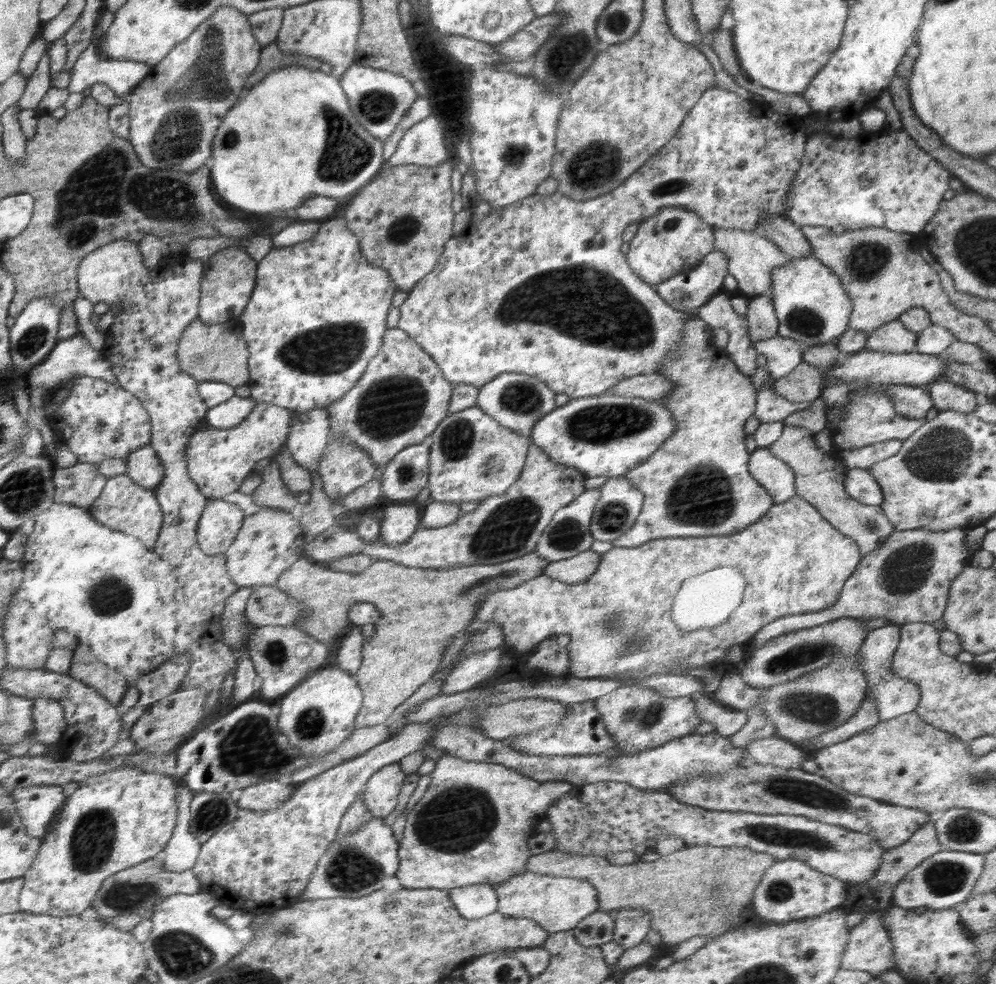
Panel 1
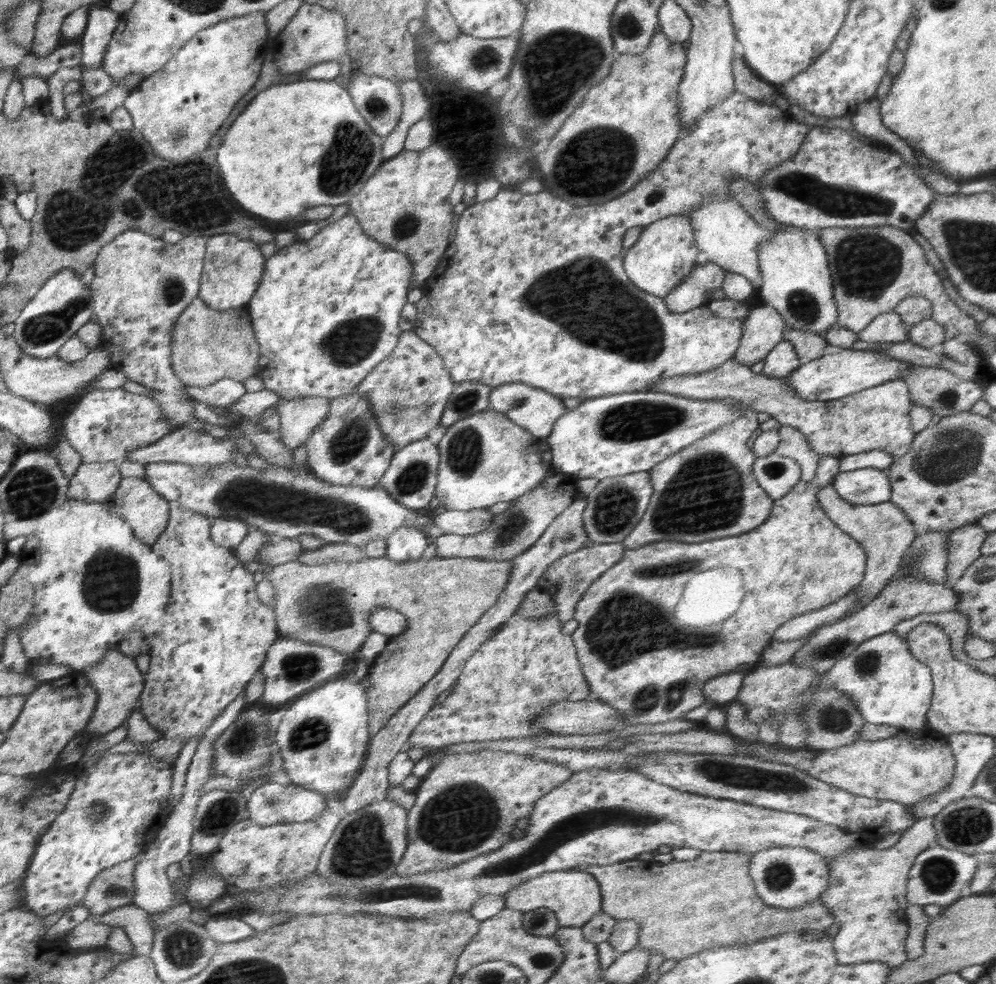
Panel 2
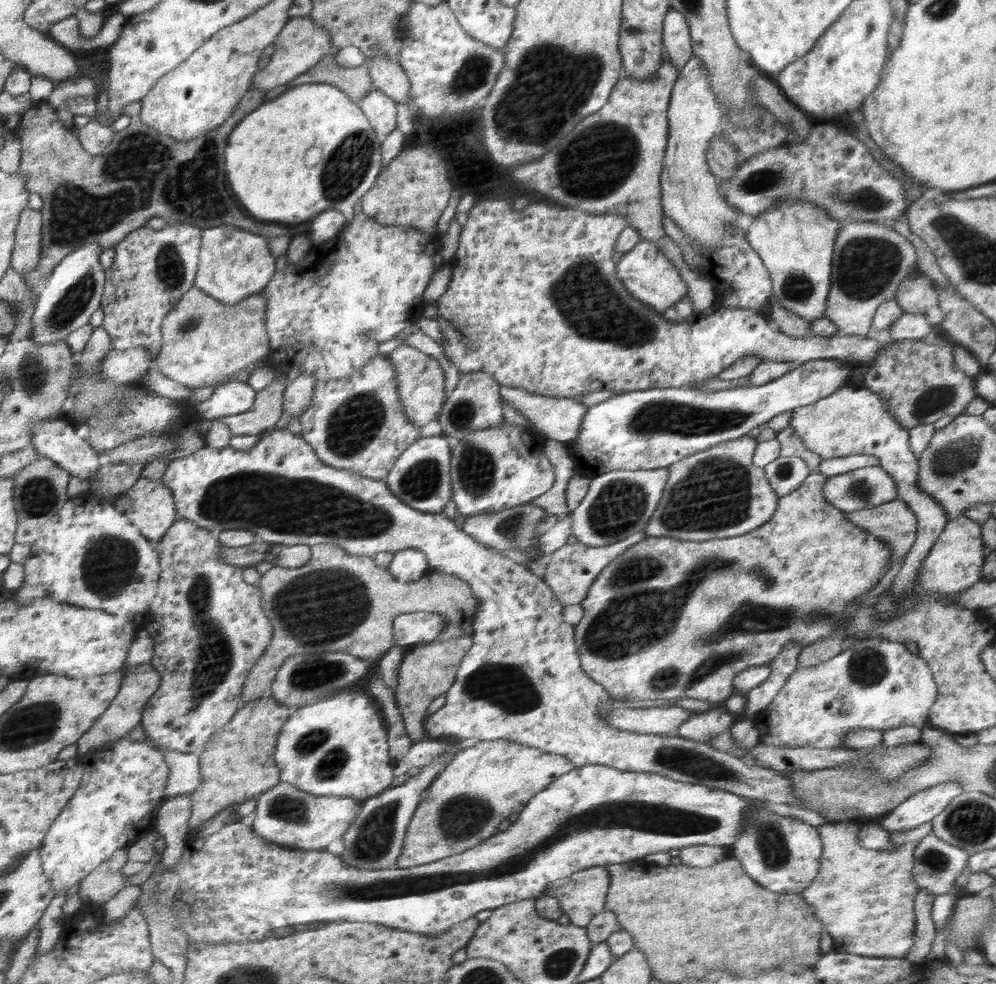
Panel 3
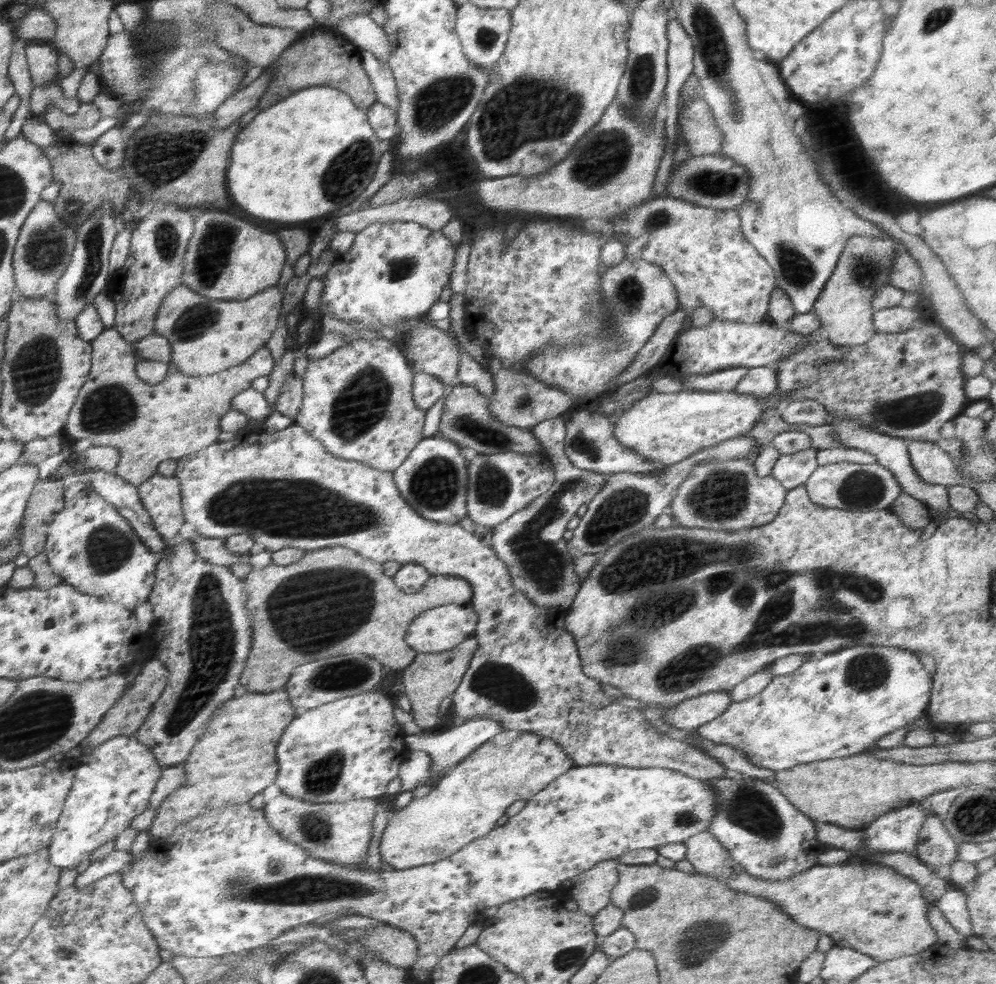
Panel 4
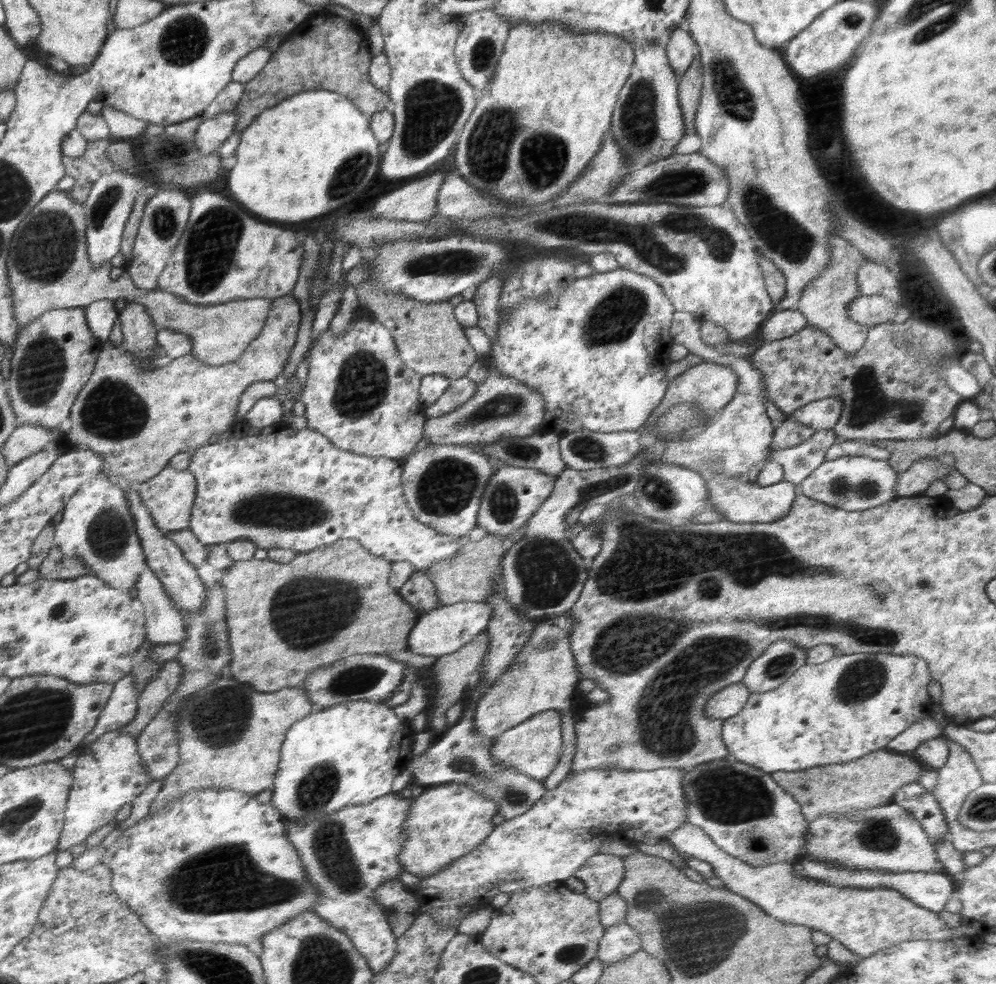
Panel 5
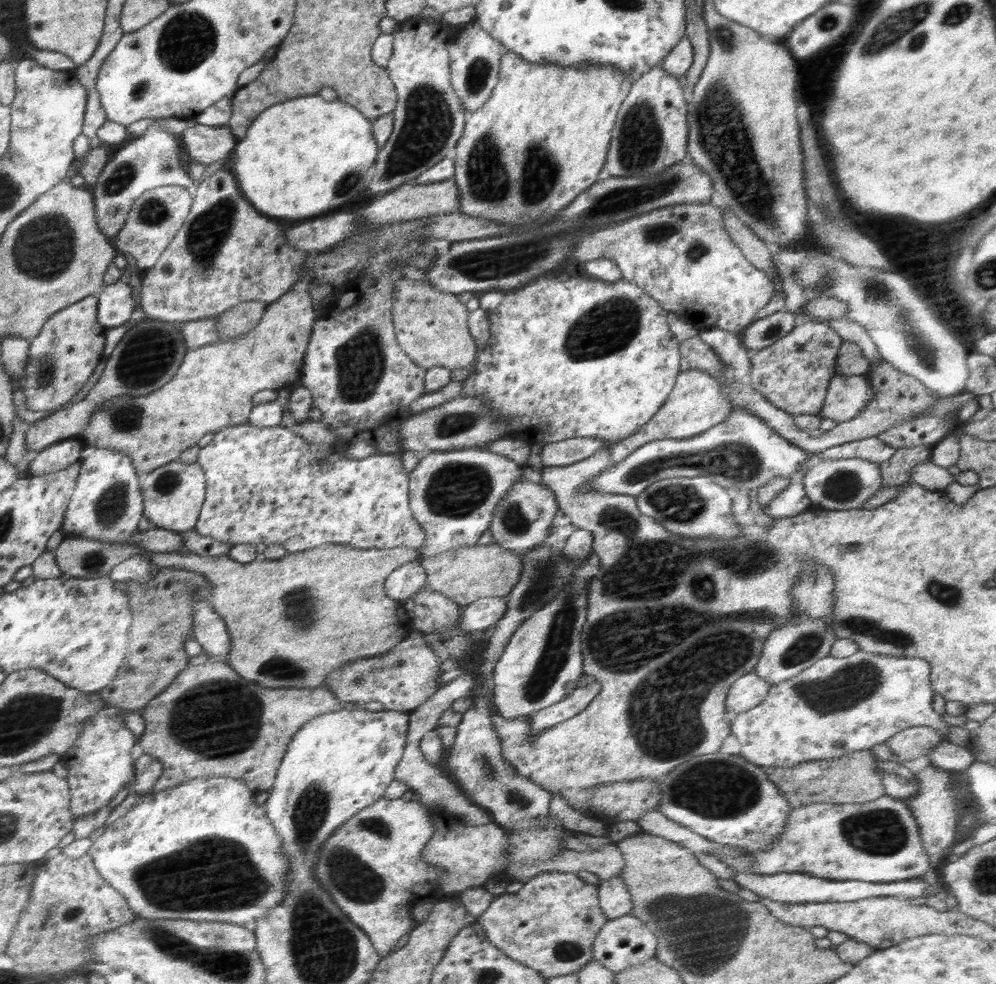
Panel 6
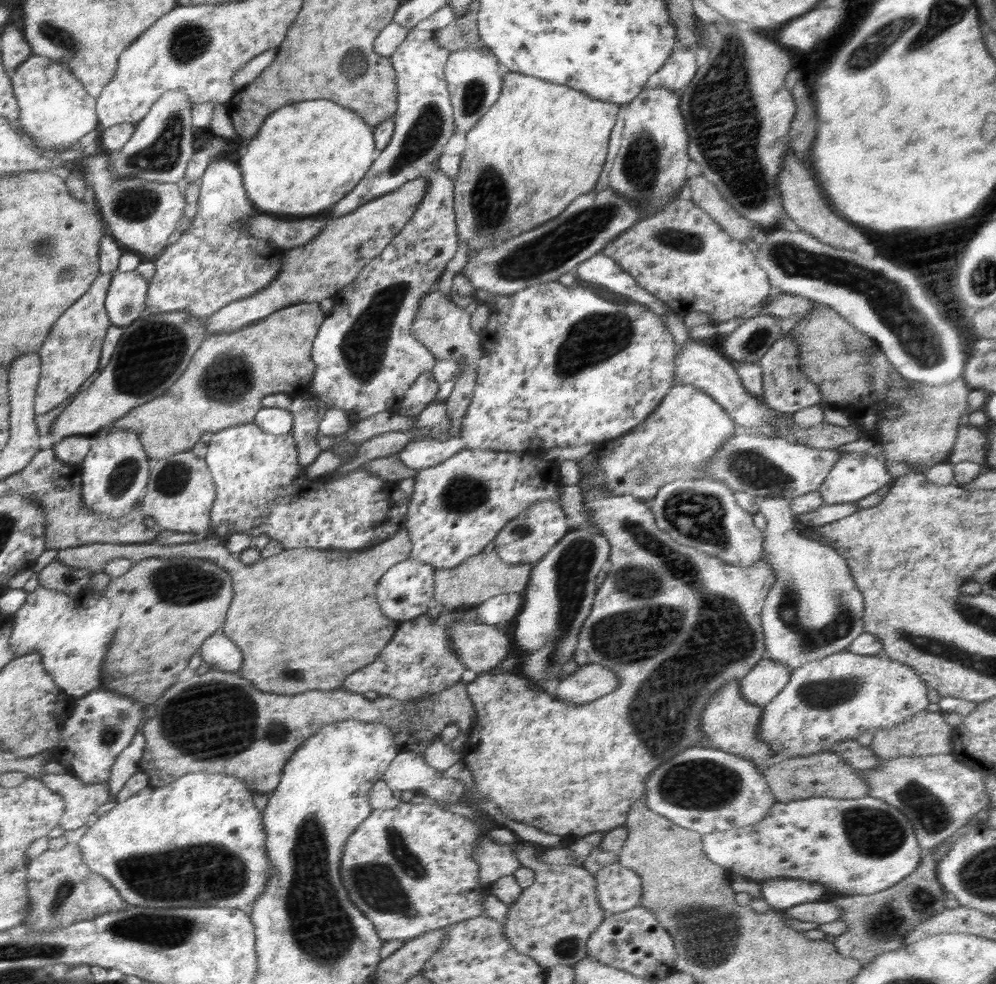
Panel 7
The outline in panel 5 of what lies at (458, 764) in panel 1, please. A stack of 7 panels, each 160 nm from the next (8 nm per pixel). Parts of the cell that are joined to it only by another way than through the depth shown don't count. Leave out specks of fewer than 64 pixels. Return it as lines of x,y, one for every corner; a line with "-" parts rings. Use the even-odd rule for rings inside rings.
558,709
538,713
530,717
528,721
521,722
520,725
496,737
490,749
491,758
499,762
501,766
511,766
534,780
545,782
546,777
556,767
564,749
560,731
561,724
562,716
558,713
-
461,782
433,785
417,791
411,798
408,821
405,822
408,842
400,854
404,869
423,877
448,868
486,841
494,830
492,818
496,812
496,803

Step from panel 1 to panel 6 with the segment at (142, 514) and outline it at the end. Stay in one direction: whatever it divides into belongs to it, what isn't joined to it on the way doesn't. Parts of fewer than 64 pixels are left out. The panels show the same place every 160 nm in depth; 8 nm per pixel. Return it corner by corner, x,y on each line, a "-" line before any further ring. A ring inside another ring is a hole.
173,461
141,477
144,499
144,515
151,524
166,530
184,532
195,528
206,498
206,477
202,467
196,463

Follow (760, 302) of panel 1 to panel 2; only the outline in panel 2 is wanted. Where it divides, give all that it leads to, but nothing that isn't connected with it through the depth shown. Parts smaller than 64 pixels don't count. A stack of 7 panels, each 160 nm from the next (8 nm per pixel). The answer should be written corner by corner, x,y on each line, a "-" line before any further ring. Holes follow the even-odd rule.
762,303
752,308
743,322
742,338
734,360
750,366
762,360
784,339
784,328
784,319
772,306

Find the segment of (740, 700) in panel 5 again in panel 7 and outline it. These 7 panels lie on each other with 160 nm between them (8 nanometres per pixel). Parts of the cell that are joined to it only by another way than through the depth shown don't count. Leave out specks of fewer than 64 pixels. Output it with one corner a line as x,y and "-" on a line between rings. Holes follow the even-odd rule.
767,657
760,659
741,680
742,699
758,706
768,704
784,690
791,672
791,668

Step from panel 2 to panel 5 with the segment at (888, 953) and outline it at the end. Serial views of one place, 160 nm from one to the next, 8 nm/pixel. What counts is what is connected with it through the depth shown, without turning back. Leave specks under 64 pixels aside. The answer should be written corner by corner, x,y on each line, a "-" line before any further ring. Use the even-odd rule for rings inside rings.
688,822
669,834
666,840
676,850
687,852
690,856
711,864
713,874
720,878
726,889
754,902
754,905
775,920
822,930
862,958
900,942
942,940
980,933
978,925
965,921
959,930
950,931
935,912
918,906
894,889
839,887
802,878
795,873
794,864
786,861
760,867
748,864
730,856
714,844
702,829

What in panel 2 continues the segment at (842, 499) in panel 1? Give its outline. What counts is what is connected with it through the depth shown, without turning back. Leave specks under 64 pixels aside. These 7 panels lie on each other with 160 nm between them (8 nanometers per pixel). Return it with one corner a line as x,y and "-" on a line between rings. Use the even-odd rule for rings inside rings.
781,426
778,434
779,444
774,453
792,458
801,468
801,480
812,481
817,471
819,456
812,451
806,437
792,426
-
824,486
818,492
817,501
826,513
826,516
834,522
842,532
849,534
854,540
857,540
864,546
866,551
867,562
865,573
859,584
857,603
849,610
844,617
850,616
864,608
874,597
876,597
886,586
888,580
900,567
902,558
906,550
910,548
911,542
917,535
915,526
911,520
903,513
901,508
892,504
889,500
875,505
857,505
843,501
838,497
836,490
830,486

